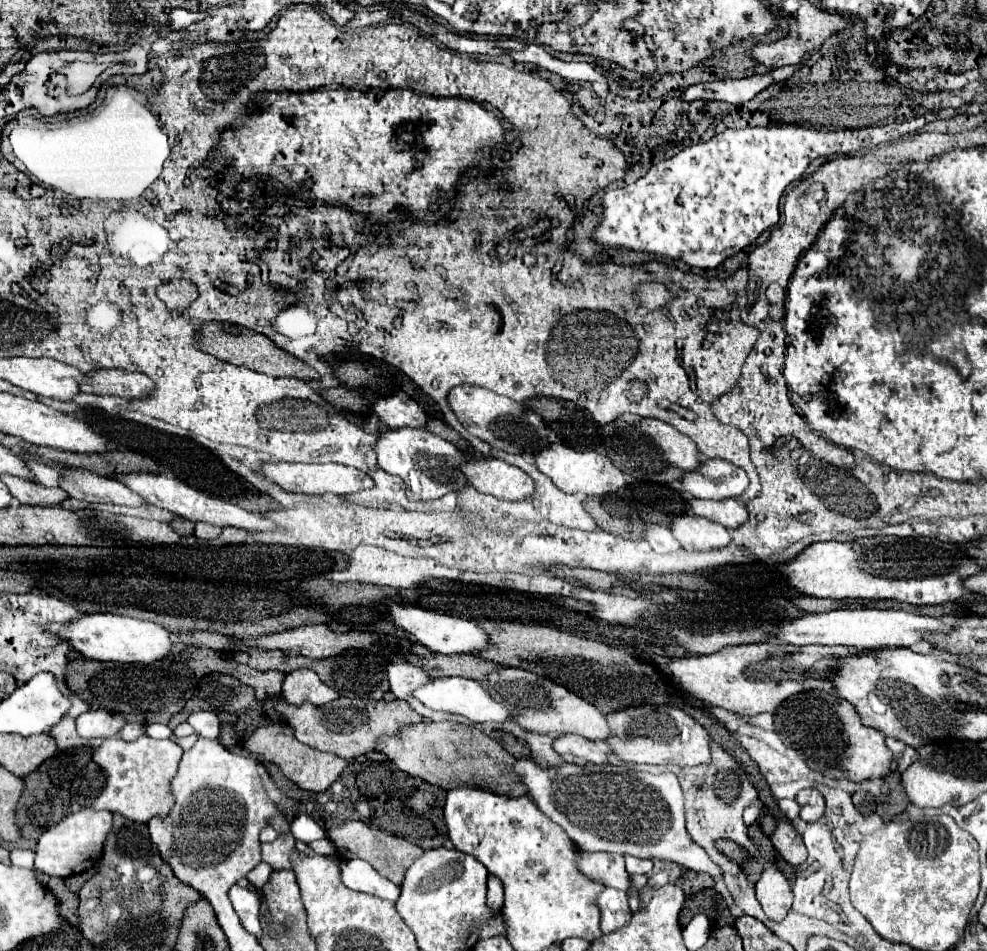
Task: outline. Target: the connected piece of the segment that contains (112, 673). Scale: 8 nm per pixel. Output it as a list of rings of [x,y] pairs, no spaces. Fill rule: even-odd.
[[[180,642],[174,644],[172,654],[164,660],[158,660],[154,664],[118,664],[118,662],[96,662],[96,660],[72,660],[66,670],[66,684],[72,694],[82,698],[92,710],[110,710],[124,714],[126,722],[140,722],[140,724],[168,724],[168,720],[178,714],[184,704],[192,698],[192,690],[196,688],[196,682],[204,678],[204,674],[212,672],[224,672],[240,682],[252,686],[256,690],[258,700],[272,698],[280,694],[284,674],[270,670],[270,672],[256,672],[246,664],[234,662],[232,654],[198,648],[198,646],[184,646]]]

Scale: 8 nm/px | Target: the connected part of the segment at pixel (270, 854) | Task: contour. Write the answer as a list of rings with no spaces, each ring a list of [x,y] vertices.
[[[290,834],[278,836],[278,842],[262,844],[262,860],[272,866],[272,870],[290,868],[290,852],[294,850],[294,838]]]

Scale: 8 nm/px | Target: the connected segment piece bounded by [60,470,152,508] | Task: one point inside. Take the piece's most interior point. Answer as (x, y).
(80, 484)

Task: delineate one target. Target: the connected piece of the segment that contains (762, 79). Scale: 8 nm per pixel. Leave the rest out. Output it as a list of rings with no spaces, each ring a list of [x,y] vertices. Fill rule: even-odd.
[[[784,66],[770,70],[766,74],[756,74],[750,78],[736,78],[736,80],[714,80],[714,82],[702,82],[684,88],[682,98],[686,102],[694,100],[724,100],[728,104],[744,104],[752,100],[760,90],[770,86],[772,82],[780,82],[790,78],[798,68],[796,66]]]

